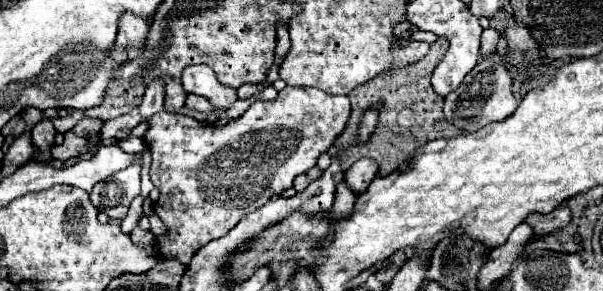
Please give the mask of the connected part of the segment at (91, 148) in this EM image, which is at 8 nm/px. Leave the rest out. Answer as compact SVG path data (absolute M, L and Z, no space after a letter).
M82 119L78 125L74 125L70 131L66 131L66 139L62 145L56 145L52 149L54 159L60 161L68 161L74 157L80 157L84 153L94 153L102 139L100 139L100 129L102 129L104 121L100 119Z

